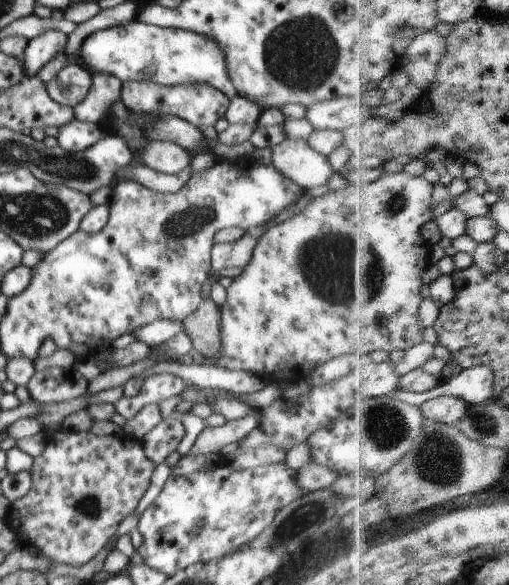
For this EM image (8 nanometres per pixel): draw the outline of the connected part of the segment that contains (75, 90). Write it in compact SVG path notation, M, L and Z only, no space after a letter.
M76 63L67 64L54 80L45 83L46 90L56 102L75 107L88 95L92 74Z

